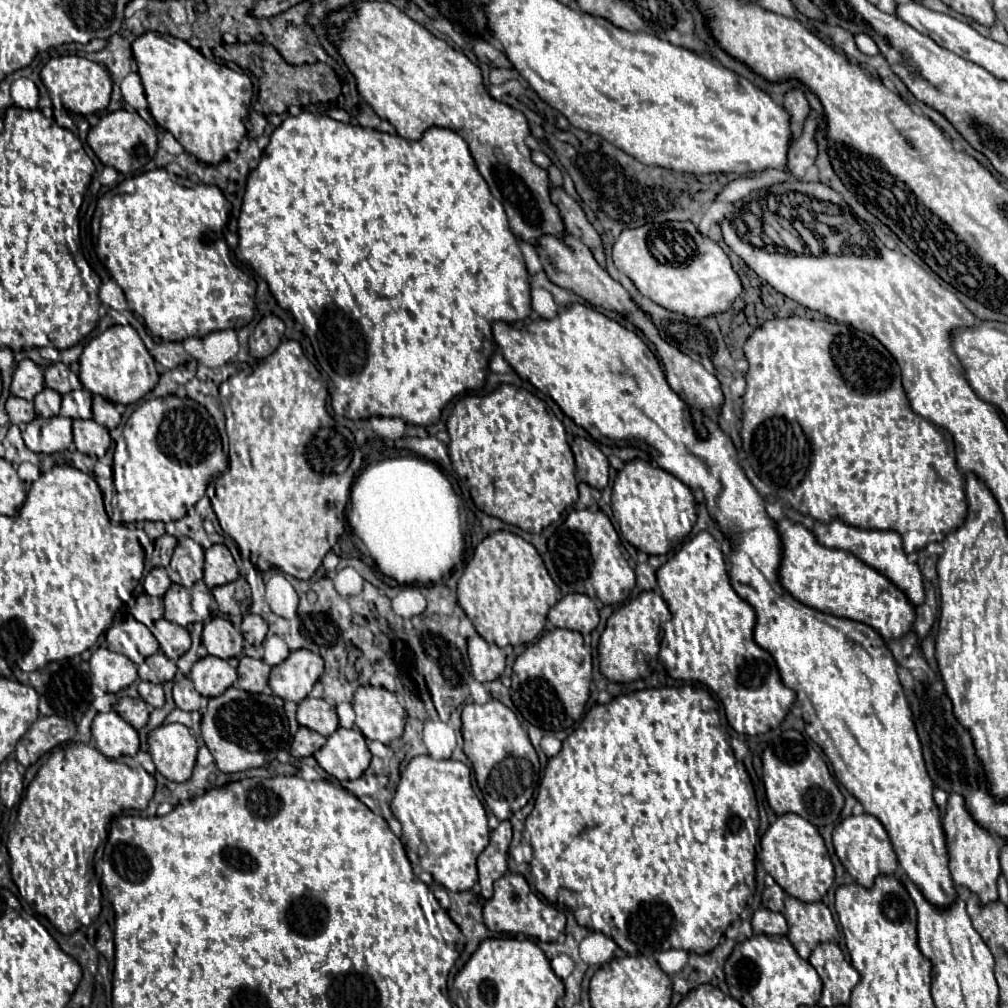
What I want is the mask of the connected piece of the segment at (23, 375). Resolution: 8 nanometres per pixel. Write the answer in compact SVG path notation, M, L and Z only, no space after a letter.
M23 359L17 363L13 371L13 383L11 383L11 393L15 397L33 401L33 397L43 389L43 369L33 363L31 359Z

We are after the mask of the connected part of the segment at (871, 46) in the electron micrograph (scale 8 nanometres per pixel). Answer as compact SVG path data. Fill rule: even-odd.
M863 33L857 35L857 37L855 37L855 43L857 43L859 51L865 53L865 55L879 55L879 49L877 49L875 41L873 41L869 35L863 35Z

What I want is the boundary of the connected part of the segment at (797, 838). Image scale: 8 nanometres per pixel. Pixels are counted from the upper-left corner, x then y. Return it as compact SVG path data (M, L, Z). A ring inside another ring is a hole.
M795 813L779 815L777 821L769 825L765 835L761 837L761 863L785 893L805 903L821 901L821 897L833 885L835 877L833 863L823 843L823 837L807 819Z

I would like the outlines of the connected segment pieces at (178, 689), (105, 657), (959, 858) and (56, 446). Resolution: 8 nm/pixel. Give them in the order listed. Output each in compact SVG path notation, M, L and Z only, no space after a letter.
M183 677L183 679L175 681L175 685L173 685L173 699L175 699L175 705L183 711L197 711L201 695L195 691L191 679Z
M97 649L91 655L89 665L93 683L107 693L117 693L139 679L137 665L129 661L125 655L109 649Z
M951 793L947 799L947 811L943 815L943 829L947 835L949 849L949 869L953 881L965 885L969 891L977 893L981 903L991 903L997 899L997 877L999 877L999 845L991 837L991 833L981 827L965 807L965 797L959 793Z
M35 417L23 431L25 445L35 453L59 453L67 451L73 443L71 419L67 417Z

